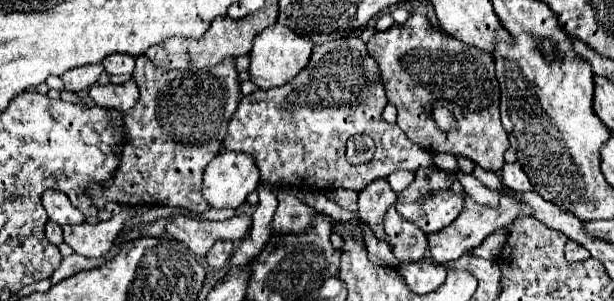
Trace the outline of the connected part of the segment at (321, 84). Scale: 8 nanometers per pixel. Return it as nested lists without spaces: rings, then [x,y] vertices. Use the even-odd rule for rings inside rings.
[[[358,36],[326,42],[312,50],[308,66],[284,86],[276,86],[270,90],[256,90],[244,96],[228,124],[228,134],[222,146],[226,150],[236,150],[236,152],[242,150],[250,154],[260,170],[260,184],[270,184],[278,188],[294,186],[294,190],[328,192],[338,188],[350,188],[360,192],[374,180],[386,178],[396,170],[414,172],[420,166],[434,164],[430,152],[410,142],[406,134],[398,130],[398,126],[384,122],[382,112],[386,104],[388,100],[386,100],[384,82],[380,78],[380,68],[376,60],[370,56],[366,44]],[[354,134],[368,134],[376,142],[376,154],[368,162],[368,166],[352,166],[344,158],[344,144]]]

